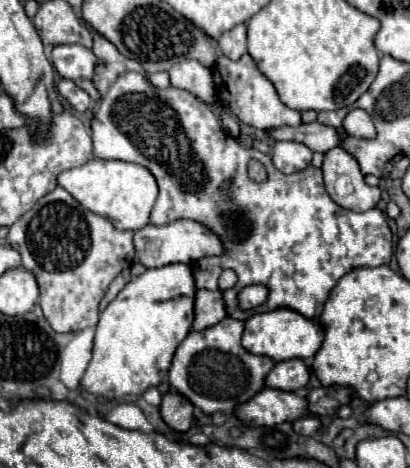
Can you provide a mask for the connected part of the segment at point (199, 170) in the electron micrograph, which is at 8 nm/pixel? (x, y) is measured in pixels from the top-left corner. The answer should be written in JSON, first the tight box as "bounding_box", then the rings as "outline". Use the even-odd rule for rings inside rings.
{"bounding_box":[84,24,392,320],"outline":[[[84,24],[92,36],[94,46],[92,52],[98,60],[96,72],[92,76],[94,88],[100,92],[100,100],[92,108],[92,142],[94,142],[94,156],[106,158],[106,160],[126,160],[140,164],[152,172],[152,176],[158,182],[160,194],[156,198],[156,204],[150,214],[152,224],[168,224],[180,218],[198,220],[204,226],[208,226],[212,232],[216,232],[226,252],[218,258],[204,258],[196,262],[194,276],[196,276],[196,288],[206,290],[218,290],[218,276],[222,270],[232,268],[238,274],[238,284],[226,292],[222,292],[228,308],[228,316],[236,320],[248,320],[252,314],[268,312],[280,306],[288,306],[306,318],[318,318],[322,314],[322,308],[332,292],[332,288],[338,284],[342,276],[346,276],[352,270],[358,268],[374,268],[388,264],[392,258],[392,232],[386,224],[386,214],[378,208],[366,210],[366,212],[354,212],[348,208],[338,206],[326,192],[322,170],[320,168],[304,168],[292,174],[282,174],[272,166],[270,156],[258,152],[256,148],[242,148],[232,136],[228,136],[220,128],[220,118],[210,110],[208,104],[202,104],[196,96],[192,96],[186,90],[170,88],[166,92],[166,104],[160,102],[158,90],[148,82],[146,74],[140,70],[132,70],[130,66],[136,66],[130,58],[122,56],[118,48],[106,40],[102,34],[98,34],[90,24]],[[258,160],[264,164],[268,172],[268,182],[254,182],[248,178],[248,162]],[[232,178],[232,198],[228,198],[220,190],[220,182]],[[262,284],[268,286],[268,298],[262,306],[242,310],[238,308],[238,294],[242,288]]]}

